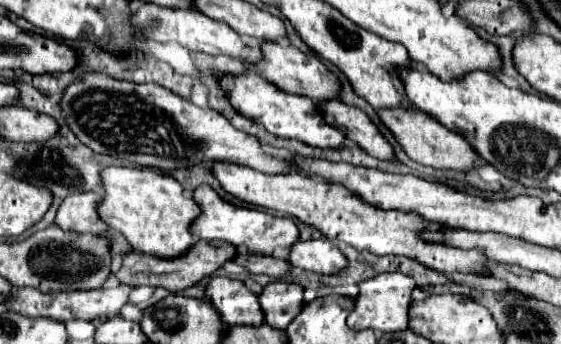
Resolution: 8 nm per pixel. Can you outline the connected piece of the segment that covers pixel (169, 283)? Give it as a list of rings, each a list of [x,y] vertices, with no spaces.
[[[197,241],[193,243],[191,251],[185,251],[185,255],[181,255],[181,259],[157,259],[155,255],[129,251],[123,255],[123,265],[117,273],[117,279],[129,287],[149,285],[149,287],[163,287],[167,291],[177,293],[185,287],[195,285],[205,275],[211,275],[213,271],[217,271],[225,261],[233,259],[233,255],[235,255],[235,247],[221,241]]]

